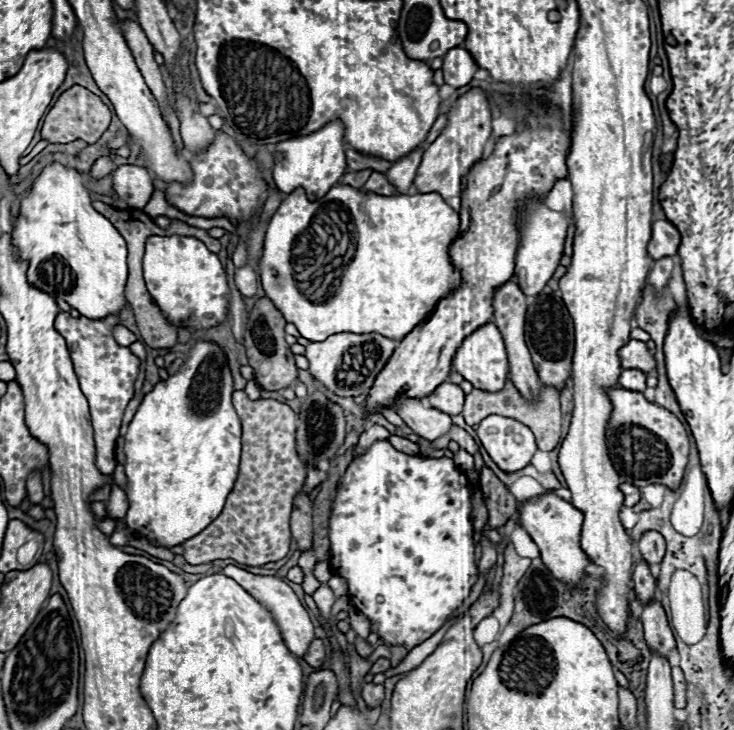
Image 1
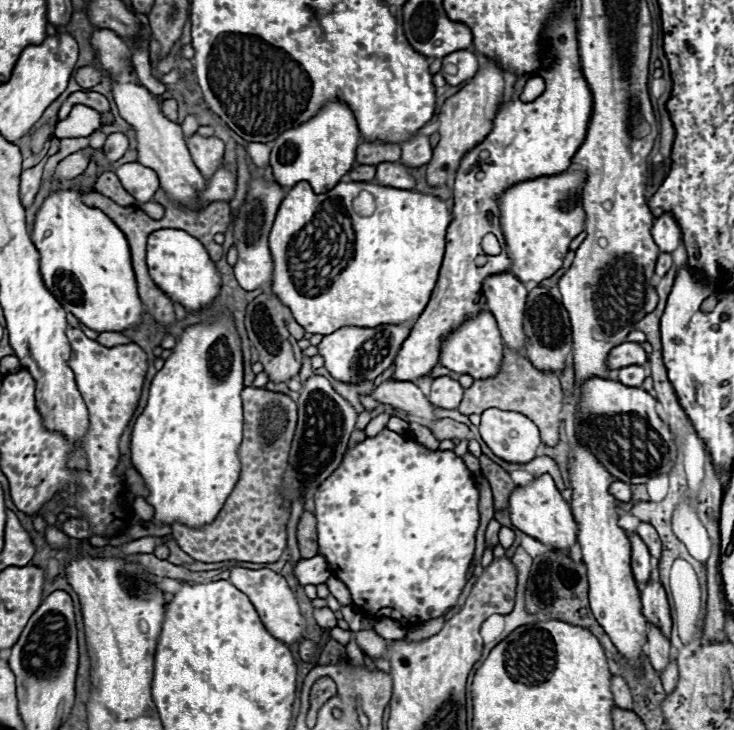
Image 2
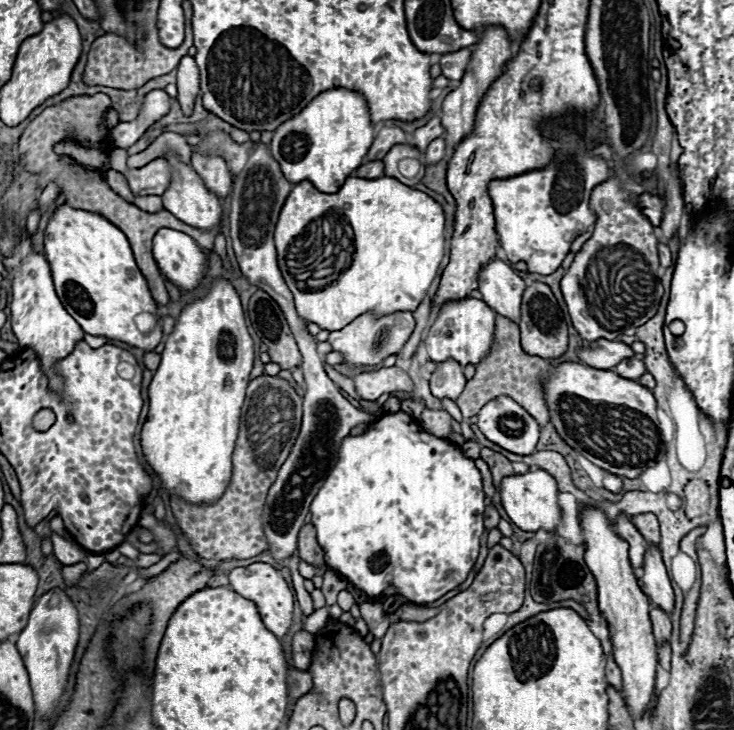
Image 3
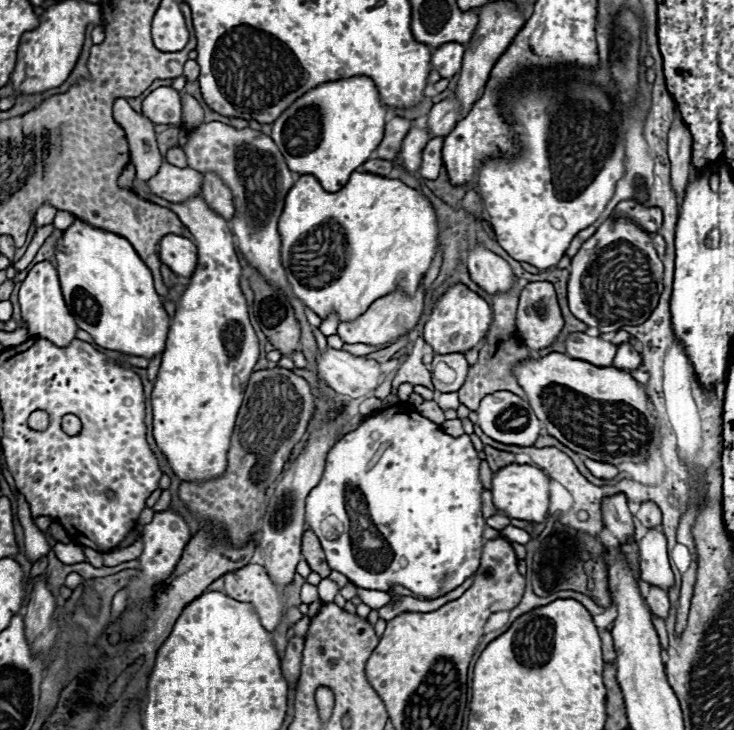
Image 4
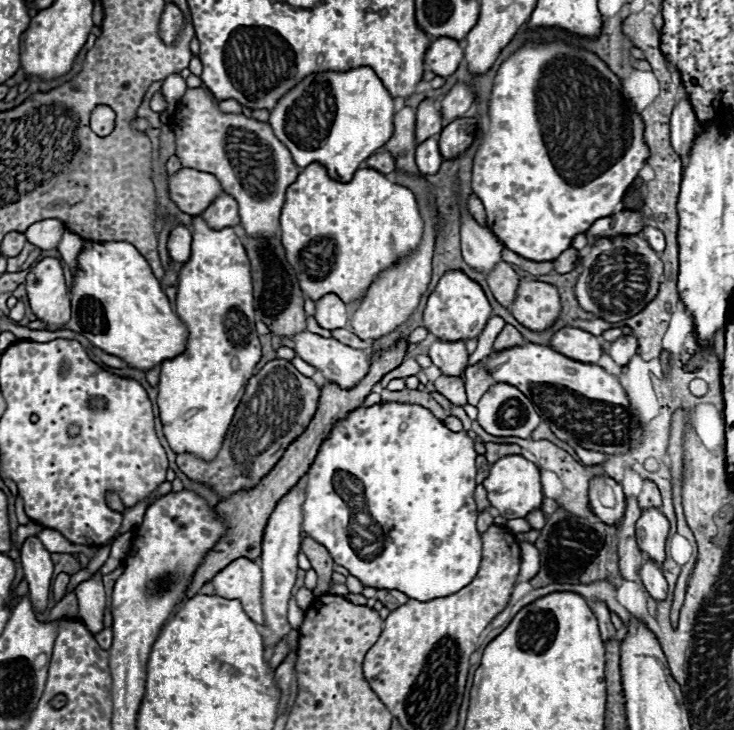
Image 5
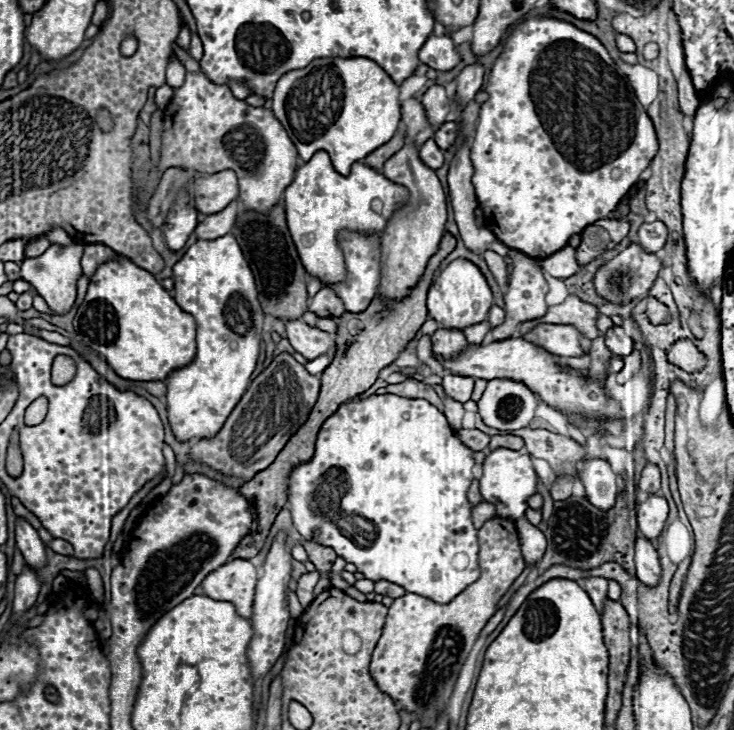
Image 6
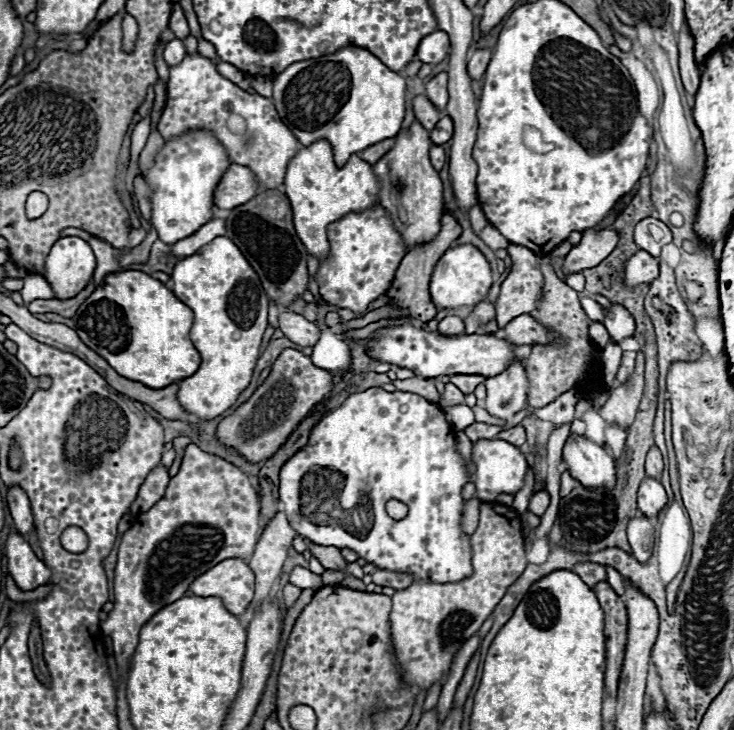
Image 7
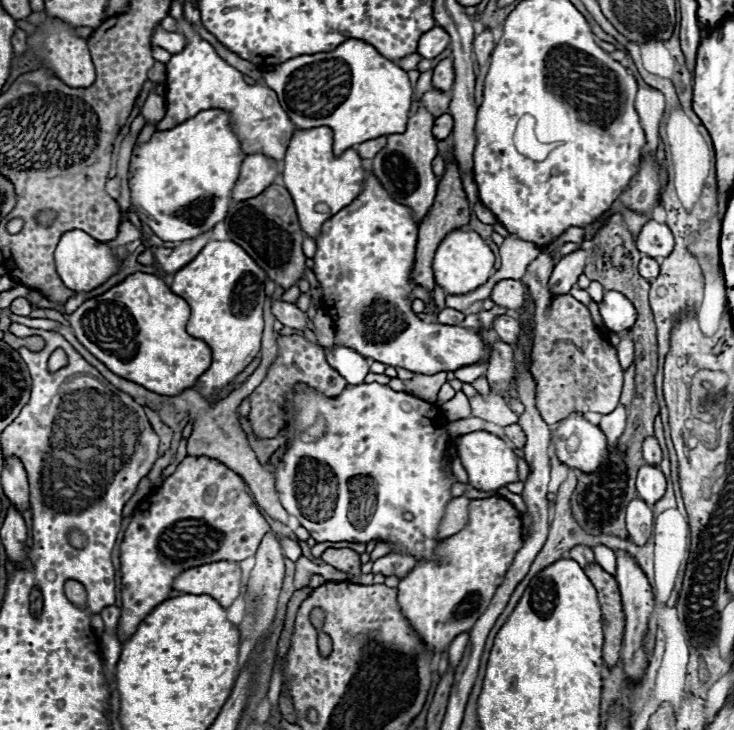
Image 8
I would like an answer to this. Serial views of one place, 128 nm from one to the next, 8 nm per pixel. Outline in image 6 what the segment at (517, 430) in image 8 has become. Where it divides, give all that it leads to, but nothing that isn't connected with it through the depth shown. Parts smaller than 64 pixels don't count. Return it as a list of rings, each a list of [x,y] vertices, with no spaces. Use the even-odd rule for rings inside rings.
[[[494,436],[490,440],[490,450],[496,450],[496,448],[510,448],[510,450],[520,450],[524,448],[522,444],[522,438],[516,438],[516,436]]]

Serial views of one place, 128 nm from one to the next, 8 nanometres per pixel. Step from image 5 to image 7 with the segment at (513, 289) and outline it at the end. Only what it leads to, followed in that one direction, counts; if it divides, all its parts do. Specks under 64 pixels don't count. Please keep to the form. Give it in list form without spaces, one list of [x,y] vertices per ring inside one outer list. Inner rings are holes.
[[[490,224],[482,230],[480,238],[482,238],[482,240],[486,242],[486,246],[488,246],[490,250],[494,250],[494,252],[496,252],[498,248],[506,248],[506,246],[510,244],[510,242],[508,242],[508,240],[506,240],[494,226],[490,226]]]

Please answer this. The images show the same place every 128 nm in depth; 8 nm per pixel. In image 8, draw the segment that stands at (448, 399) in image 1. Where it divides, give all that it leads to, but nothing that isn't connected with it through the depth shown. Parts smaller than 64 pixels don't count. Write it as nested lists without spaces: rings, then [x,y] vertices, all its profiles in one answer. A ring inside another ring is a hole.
[[[444,308],[444,310],[438,314],[438,322],[440,322],[440,324],[458,326],[462,320],[464,320],[464,314],[458,312],[458,310],[452,310],[452,308]]]

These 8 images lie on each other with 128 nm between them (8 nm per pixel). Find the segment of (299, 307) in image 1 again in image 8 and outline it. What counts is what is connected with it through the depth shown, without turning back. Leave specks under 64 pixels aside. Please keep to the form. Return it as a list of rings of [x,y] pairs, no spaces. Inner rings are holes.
[[[312,128],[310,132],[302,132],[302,130],[294,132],[290,146],[286,150],[282,176],[284,176],[284,186],[288,188],[296,204],[298,220],[304,234],[316,240],[320,236],[322,224],[330,216],[352,204],[358,198],[358,194],[364,190],[362,182],[366,178],[366,170],[356,150],[346,150],[342,156],[332,154],[330,128]]]

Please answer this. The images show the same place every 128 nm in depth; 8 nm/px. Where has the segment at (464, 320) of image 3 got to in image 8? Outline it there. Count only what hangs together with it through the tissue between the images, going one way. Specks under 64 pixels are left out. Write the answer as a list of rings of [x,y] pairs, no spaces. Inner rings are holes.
[[[454,230],[442,244],[438,246],[438,252],[434,256],[434,280],[436,284],[448,294],[448,296],[460,296],[476,290],[482,286],[494,270],[494,254],[490,246],[476,234],[466,230]]]

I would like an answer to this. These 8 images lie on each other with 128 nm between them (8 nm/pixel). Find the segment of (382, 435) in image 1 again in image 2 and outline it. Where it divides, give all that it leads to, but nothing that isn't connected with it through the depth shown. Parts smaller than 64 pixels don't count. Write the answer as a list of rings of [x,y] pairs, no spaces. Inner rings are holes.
[[[380,414],[380,416],[376,416],[376,418],[372,418],[370,420],[370,424],[366,426],[366,436],[368,438],[372,438],[372,436],[376,436],[376,434],[380,434],[384,428],[386,428],[386,424],[388,424],[388,418],[390,418],[390,414]]]

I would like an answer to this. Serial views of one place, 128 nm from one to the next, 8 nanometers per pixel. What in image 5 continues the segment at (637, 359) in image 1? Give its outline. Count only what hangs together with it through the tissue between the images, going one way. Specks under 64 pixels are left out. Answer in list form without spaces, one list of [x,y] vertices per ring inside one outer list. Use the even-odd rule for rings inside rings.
[[[562,328],[554,334],[550,346],[572,360],[582,360],[586,364],[596,364],[604,354],[600,338],[580,330],[580,328]]]

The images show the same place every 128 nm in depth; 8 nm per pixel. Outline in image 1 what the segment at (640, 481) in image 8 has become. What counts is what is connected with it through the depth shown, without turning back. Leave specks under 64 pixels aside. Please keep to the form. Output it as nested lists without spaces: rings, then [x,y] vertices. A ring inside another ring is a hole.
[[[654,598],[650,604],[644,606],[644,612],[640,618],[644,624],[644,638],[646,638],[650,652],[660,654],[662,658],[670,658],[672,650],[676,648],[676,642],[674,642],[672,630],[668,626],[662,604]]]

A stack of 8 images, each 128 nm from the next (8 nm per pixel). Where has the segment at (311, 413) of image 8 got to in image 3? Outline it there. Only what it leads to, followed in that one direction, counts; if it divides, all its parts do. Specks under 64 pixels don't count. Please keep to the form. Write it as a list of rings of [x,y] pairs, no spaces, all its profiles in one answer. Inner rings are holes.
[[[404,412],[382,416],[362,436],[348,436],[342,442],[334,472],[330,472],[330,476],[324,480],[322,488],[318,490],[316,498],[310,504],[312,524],[318,530],[318,544],[324,550],[324,562],[330,566],[330,570],[342,574],[352,586],[356,586],[368,598],[380,598],[388,586],[394,586],[396,594],[406,598],[408,604],[412,604],[412,606],[434,604],[438,598],[442,598],[446,592],[454,590],[458,584],[462,584],[468,578],[468,574],[478,558],[478,550],[480,550],[480,536],[484,532],[484,508],[486,508],[486,504],[484,504],[484,492],[482,492],[482,478],[480,478],[478,468],[474,466],[474,460],[466,458],[462,454],[462,450],[458,446],[450,444],[448,440],[436,438],[436,436],[424,432],[422,426],[418,424],[418,420]]]

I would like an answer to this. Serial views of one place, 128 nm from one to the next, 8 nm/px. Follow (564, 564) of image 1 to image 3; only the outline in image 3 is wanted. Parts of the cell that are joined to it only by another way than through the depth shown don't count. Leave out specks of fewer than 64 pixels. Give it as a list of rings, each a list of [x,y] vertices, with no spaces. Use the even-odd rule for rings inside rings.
[[[530,470],[520,476],[508,476],[506,480],[502,480],[500,496],[502,496],[502,506],[504,506],[506,514],[520,530],[524,530],[524,532],[538,532],[538,530],[556,532],[560,518],[562,518],[562,510],[558,506],[556,480],[548,472]]]

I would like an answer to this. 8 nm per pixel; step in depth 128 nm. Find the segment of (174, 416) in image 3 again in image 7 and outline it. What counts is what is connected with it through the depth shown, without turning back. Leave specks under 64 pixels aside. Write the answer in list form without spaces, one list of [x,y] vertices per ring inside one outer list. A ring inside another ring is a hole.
[[[218,236],[192,256],[178,260],[172,280],[172,292],[194,312],[190,338],[202,358],[200,368],[178,382],[176,398],[180,406],[198,420],[214,420],[224,414],[250,384],[262,334],[268,326],[268,296],[262,292],[258,274],[250,268],[240,248],[226,236]]]

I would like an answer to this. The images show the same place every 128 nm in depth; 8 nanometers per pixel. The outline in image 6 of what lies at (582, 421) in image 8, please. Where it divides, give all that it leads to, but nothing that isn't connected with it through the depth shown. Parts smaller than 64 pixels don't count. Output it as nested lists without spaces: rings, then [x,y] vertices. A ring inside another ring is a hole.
[[[602,458],[584,460],[580,464],[580,474],[586,488],[586,498],[600,510],[610,510],[618,496],[618,476],[612,472],[610,464]]]

